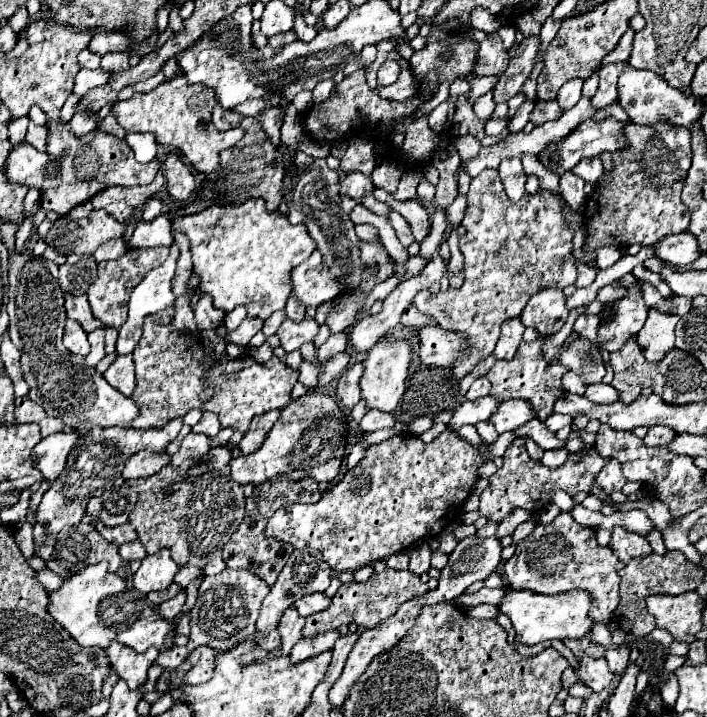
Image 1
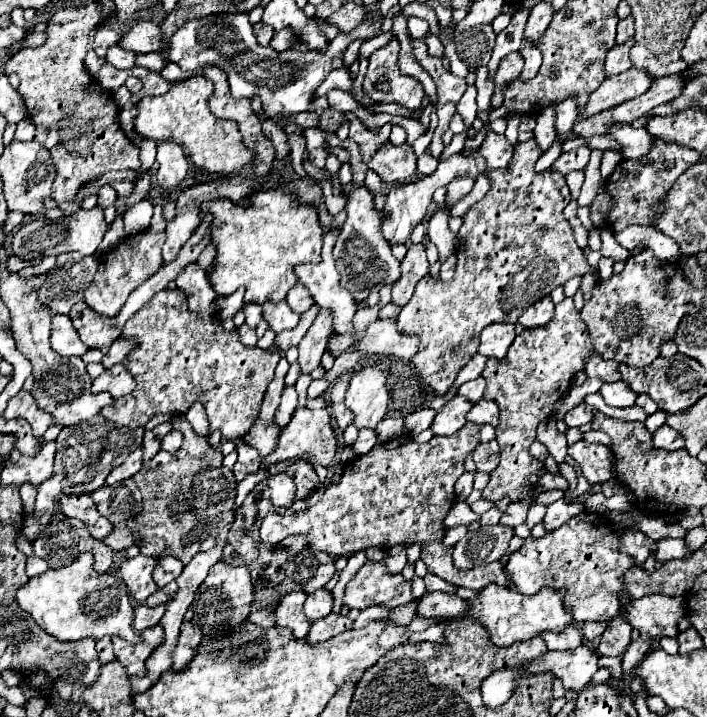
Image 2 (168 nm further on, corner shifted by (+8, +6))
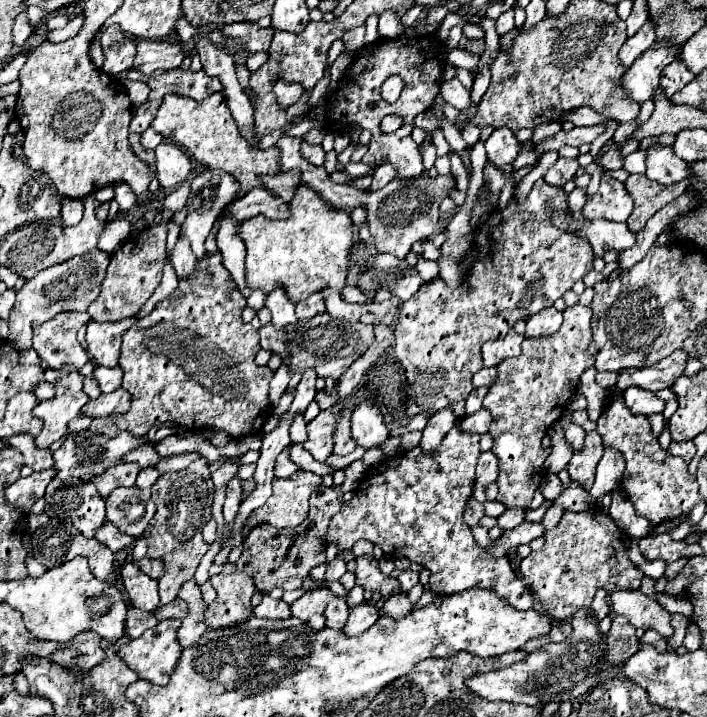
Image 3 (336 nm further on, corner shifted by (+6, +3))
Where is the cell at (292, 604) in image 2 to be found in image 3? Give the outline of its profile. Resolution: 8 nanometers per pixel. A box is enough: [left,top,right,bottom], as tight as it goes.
[290,587,334,631]

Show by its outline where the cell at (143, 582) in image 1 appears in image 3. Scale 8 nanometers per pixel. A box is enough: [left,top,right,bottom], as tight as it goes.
[120,563,160,611]

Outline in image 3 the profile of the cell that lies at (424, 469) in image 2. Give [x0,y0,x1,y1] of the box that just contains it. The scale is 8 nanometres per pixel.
[326,427,534,609]

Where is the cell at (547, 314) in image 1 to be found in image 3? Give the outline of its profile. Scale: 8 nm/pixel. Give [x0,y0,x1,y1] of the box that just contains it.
[526,307,562,337]

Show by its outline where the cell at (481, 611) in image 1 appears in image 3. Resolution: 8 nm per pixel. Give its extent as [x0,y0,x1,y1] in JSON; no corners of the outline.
[380,593,414,619]

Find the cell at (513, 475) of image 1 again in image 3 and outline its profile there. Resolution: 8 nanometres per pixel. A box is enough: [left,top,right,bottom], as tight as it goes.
[484,303,594,509]

